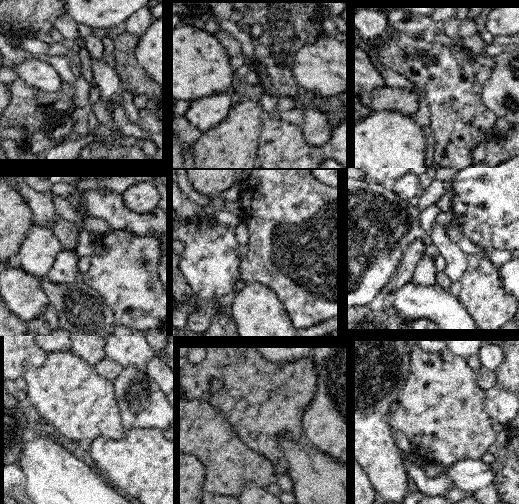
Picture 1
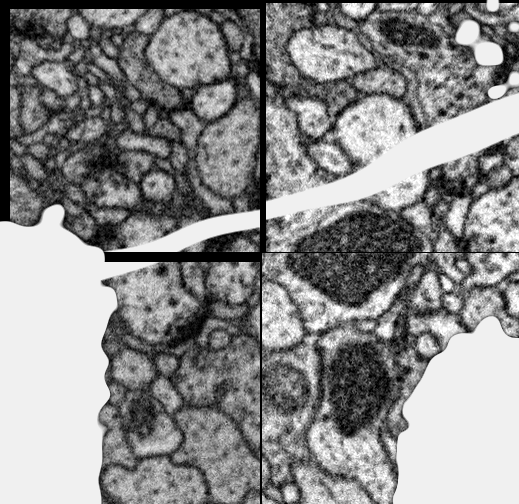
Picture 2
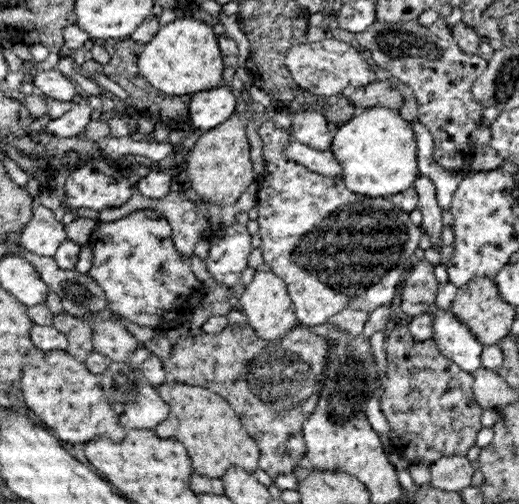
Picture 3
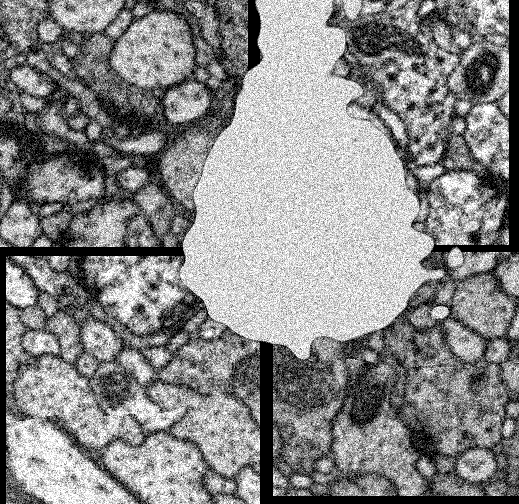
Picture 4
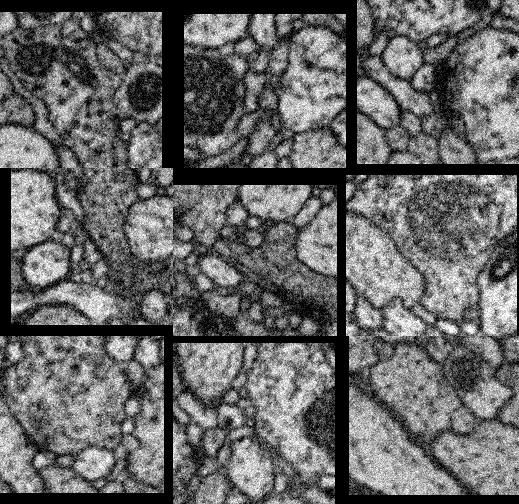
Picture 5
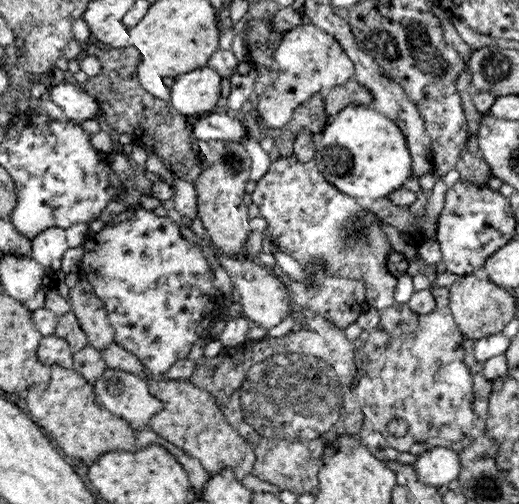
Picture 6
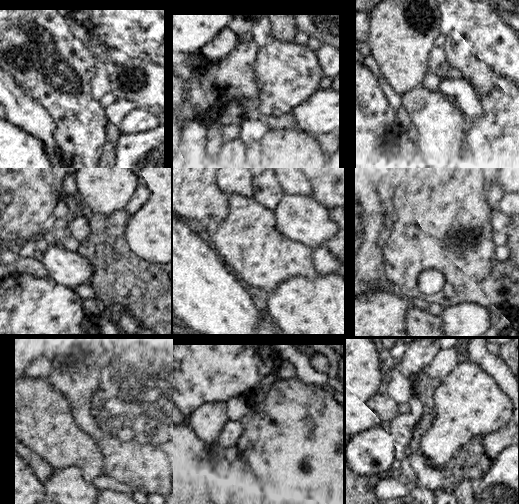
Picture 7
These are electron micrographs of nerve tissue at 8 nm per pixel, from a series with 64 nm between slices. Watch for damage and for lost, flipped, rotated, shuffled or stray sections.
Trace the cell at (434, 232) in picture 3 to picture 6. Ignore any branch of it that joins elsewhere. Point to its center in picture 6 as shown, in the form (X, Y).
(389, 100)

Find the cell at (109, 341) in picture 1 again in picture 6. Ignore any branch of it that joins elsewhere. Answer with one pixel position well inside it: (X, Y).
(88, 309)

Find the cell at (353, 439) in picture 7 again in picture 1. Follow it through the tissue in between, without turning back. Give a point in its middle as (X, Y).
(205, 114)

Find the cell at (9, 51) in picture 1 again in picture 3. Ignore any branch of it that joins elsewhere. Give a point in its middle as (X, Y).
(73, 123)

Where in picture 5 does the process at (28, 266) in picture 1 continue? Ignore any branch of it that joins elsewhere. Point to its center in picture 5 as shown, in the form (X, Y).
(403, 58)

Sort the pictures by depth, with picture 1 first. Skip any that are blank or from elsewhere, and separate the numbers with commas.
1, 2, 3, 4, 5, 6, 7

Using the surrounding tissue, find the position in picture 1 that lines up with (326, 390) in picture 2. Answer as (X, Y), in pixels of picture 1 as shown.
(327, 391)

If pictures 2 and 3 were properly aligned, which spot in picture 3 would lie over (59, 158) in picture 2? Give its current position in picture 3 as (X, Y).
(53, 159)

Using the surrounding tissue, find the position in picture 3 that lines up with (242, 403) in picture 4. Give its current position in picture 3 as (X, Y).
(224, 400)

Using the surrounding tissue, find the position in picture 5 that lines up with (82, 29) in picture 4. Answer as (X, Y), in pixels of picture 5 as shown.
(270, 218)

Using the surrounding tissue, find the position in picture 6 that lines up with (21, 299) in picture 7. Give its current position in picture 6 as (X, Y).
(32, 135)

